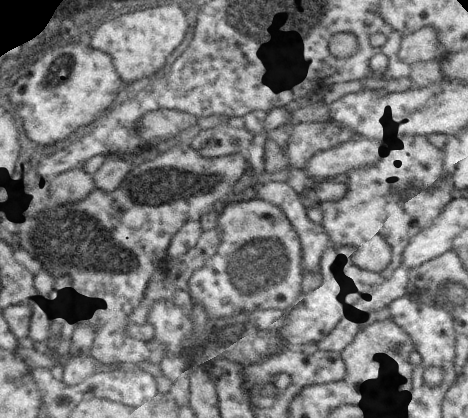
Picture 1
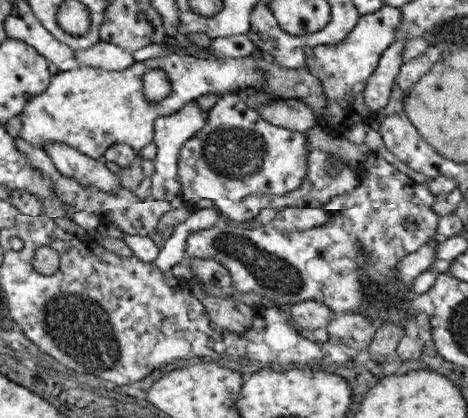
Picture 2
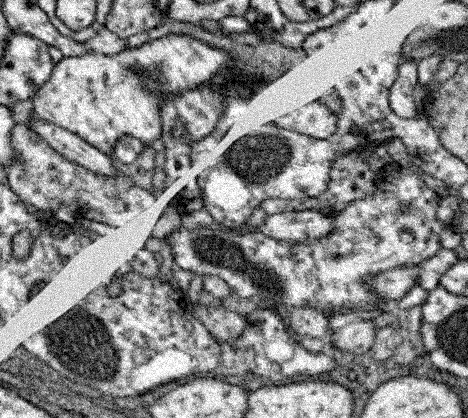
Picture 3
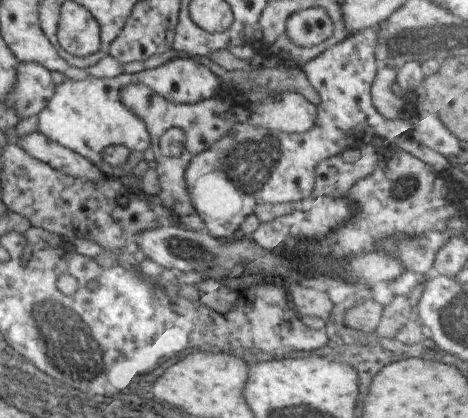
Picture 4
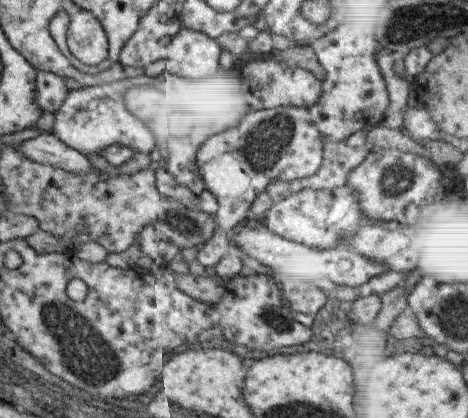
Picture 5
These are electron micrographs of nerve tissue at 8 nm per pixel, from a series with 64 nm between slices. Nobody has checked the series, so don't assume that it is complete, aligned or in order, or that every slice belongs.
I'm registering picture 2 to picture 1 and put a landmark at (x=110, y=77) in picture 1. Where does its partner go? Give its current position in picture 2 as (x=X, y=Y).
(x=244, y=389)

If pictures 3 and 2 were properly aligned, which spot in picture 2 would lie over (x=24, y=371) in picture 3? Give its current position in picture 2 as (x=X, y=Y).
(x=32, y=364)

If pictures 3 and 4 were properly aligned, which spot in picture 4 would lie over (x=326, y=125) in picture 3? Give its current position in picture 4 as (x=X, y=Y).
(x=308, y=123)

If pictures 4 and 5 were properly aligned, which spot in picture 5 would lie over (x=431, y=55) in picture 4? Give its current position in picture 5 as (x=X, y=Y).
(x=440, y=35)

